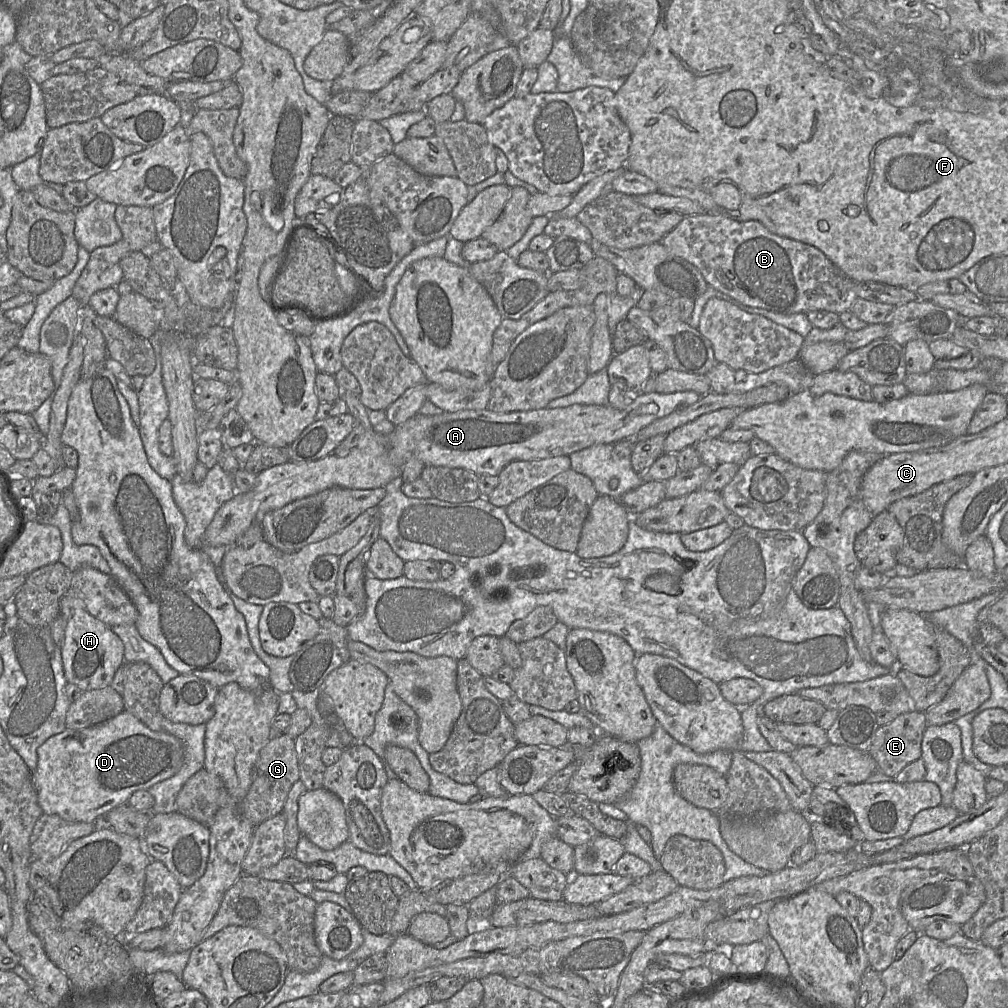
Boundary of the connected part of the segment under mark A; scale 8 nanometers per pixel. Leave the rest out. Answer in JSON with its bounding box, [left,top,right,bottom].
[201,391,701,546]

